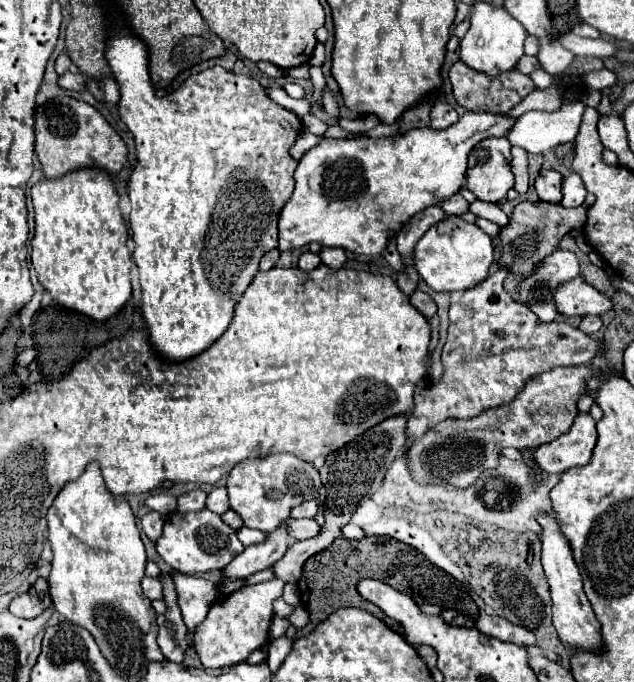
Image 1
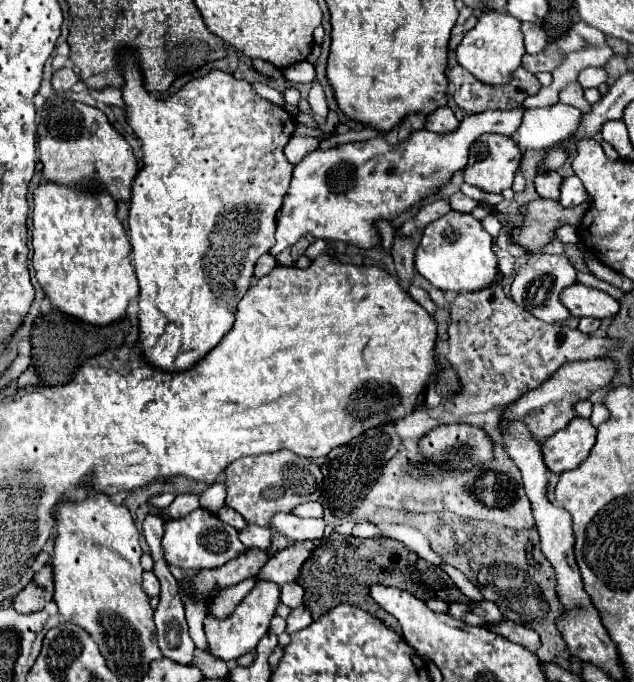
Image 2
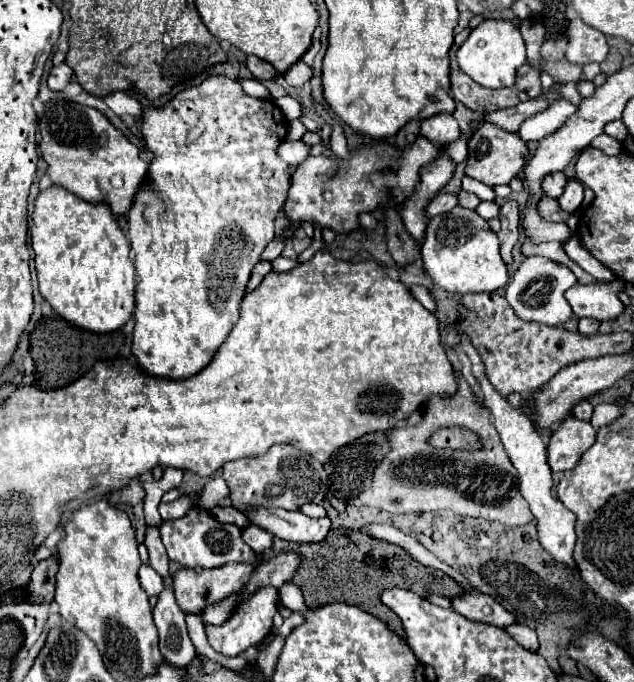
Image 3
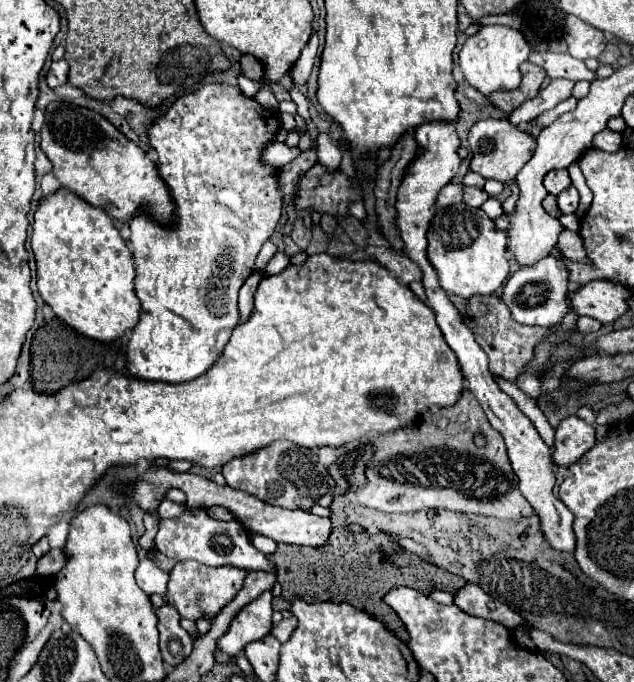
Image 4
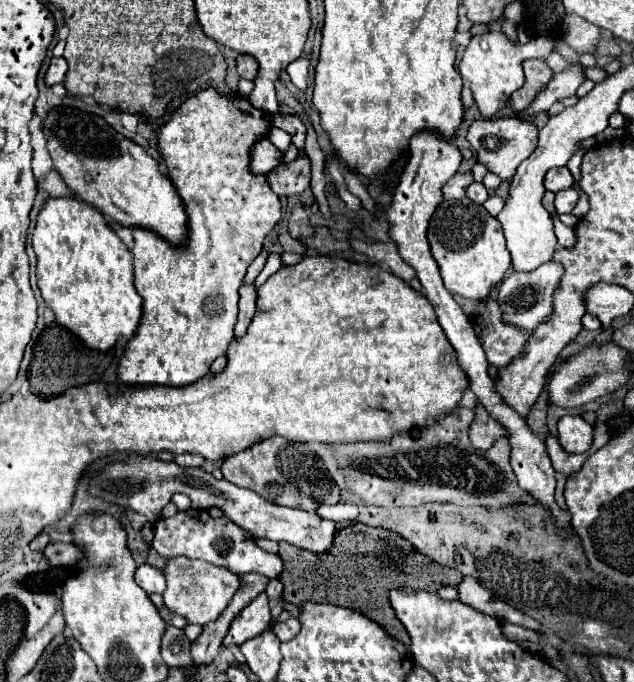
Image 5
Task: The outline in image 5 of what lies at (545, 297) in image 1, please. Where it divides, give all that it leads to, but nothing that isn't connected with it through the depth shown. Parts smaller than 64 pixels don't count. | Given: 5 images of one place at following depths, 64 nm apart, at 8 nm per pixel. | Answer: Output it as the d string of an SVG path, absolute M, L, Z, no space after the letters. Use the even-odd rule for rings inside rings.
M550 260L550 262L544 262L542 266L538 266L536 270L532 272L514 272L512 276L508 276L500 288L498 288L498 304L504 312L504 320L508 324L514 324L514 326L520 326L520 328L528 328L528 330L534 330L536 326L544 324L546 320L550 320L552 312L554 312L554 292L558 290L558 284L560 284L560 278L564 274L564 268L562 264L558 264L556 260Z

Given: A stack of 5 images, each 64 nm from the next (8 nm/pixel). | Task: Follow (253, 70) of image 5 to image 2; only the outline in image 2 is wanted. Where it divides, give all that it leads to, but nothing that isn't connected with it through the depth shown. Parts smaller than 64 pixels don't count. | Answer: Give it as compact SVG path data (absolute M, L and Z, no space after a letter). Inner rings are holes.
M254 60L252 64L254 64L256 72L260 72L260 74L264 74L268 78L280 78L282 76L282 70L278 70L274 64L270 64L266 60Z

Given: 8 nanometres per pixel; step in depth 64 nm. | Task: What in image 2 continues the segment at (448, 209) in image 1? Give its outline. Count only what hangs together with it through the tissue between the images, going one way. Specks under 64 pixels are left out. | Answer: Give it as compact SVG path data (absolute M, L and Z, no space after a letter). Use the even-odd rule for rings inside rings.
M456 192L456 194L452 194L452 196L448 198L448 204L450 204L450 210L464 212L464 214L472 212L472 210L474 210L474 206L476 206L476 202L474 202L474 200L470 200L468 196L464 196L462 192Z

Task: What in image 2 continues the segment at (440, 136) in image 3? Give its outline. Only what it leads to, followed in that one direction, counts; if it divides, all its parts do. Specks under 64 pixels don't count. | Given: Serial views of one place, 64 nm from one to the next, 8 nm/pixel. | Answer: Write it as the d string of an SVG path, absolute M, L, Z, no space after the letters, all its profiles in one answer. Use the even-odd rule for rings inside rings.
M442 106L442 108L434 110L432 114L428 114L424 128L430 130L430 132L444 134L444 132L450 132L452 128L456 128L456 126L458 126L458 118L454 116L454 112L448 106Z

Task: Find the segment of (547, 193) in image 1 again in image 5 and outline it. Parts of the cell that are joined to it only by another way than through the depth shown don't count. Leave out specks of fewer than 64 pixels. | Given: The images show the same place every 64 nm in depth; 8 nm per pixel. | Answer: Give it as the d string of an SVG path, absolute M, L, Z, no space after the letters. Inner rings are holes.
M564 166L564 168L552 168L552 170L546 174L546 178L544 178L544 186L546 186L546 190L550 190L550 192L566 190L566 188L572 186L572 182L574 182L574 178L572 178L572 174L570 174L570 170L568 170L566 166Z

